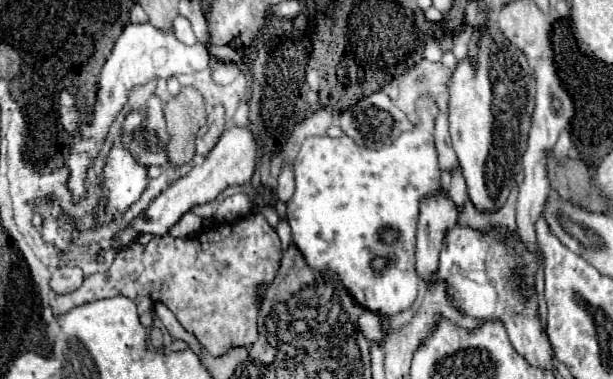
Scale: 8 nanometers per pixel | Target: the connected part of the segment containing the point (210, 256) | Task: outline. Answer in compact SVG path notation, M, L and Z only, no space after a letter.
M261 213L235 225L219 225L211 231L203 231L193 239L177 239L171 235L155 237L147 245L133 245L117 253L105 273L87 277L73 293L57 295L51 307L55 317L61 317L73 307L123 295L137 303L141 323L151 327L153 305L159 301L169 307L177 321L193 333L213 357L221 357L233 347L251 347L257 341L257 289L261 283L275 279L281 261L279 249L279 237Z

